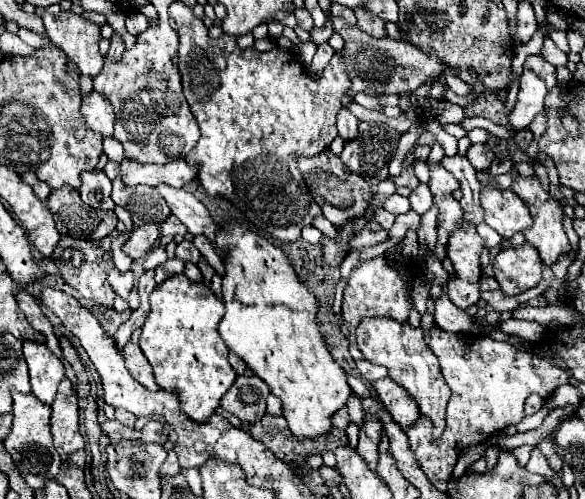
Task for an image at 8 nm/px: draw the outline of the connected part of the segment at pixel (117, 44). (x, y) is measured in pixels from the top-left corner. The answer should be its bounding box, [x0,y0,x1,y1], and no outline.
[106,32,124,62]

